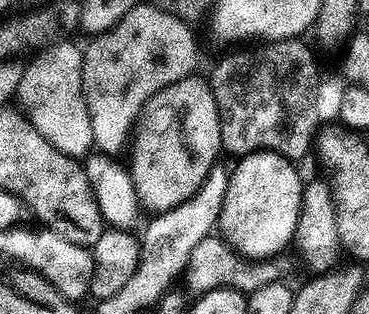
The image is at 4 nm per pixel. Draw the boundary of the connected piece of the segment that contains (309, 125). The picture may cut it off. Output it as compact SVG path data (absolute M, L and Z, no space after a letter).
M302 39L268 41L245 50L235 50L219 59L209 72L211 89L217 99L221 118L221 140L224 151L242 158L251 152L275 151L292 162L306 156L315 144L321 123L317 106L319 70L310 48Z

